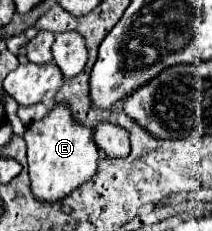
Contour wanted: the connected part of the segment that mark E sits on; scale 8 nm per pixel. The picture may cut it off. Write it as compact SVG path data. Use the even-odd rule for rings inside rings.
M55 105L45 119L31 123L23 137L27 143L31 191L41 203L59 203L95 175L99 149L93 141L93 131L87 131L83 125L79 127L65 105Z

